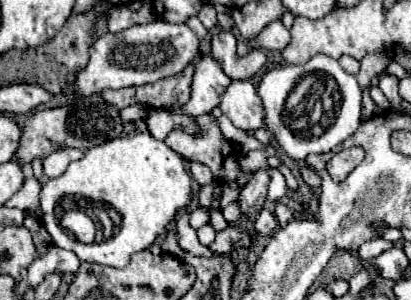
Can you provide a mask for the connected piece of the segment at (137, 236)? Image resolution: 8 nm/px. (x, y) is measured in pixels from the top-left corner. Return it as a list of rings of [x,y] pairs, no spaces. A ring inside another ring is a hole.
[[[137,133],[87,149],[85,157],[71,161],[63,175],[43,183],[39,199],[41,221],[57,247],[73,251],[79,261],[125,267],[133,253],[149,249],[153,241],[167,231],[167,225],[177,215],[177,211],[187,207],[191,201],[191,177],[179,153],[151,135]],[[65,195],[79,195],[117,209],[121,213],[119,233],[103,243],[81,243],[73,235],[67,235],[67,229],[59,225],[57,215],[57,205]]]

